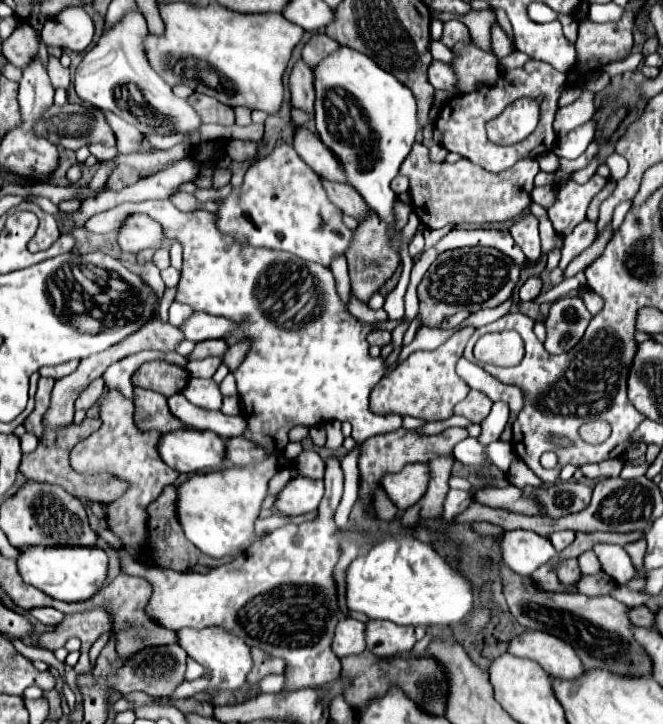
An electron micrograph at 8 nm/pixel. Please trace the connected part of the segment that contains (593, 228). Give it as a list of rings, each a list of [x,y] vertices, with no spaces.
[[[589,219],[581,221],[581,223],[573,229],[573,233],[563,239],[565,245],[563,245],[563,251],[561,251],[559,269],[563,271],[563,269],[567,267],[567,263],[569,263],[575,255],[579,255],[579,253],[585,251],[587,247],[591,247],[595,239],[597,239],[597,223],[595,223],[595,221],[589,221]]]

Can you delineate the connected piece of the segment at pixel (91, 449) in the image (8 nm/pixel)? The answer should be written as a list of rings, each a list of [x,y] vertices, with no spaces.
[[[109,389],[105,397],[99,403],[101,409],[101,429],[91,433],[87,439],[79,441],[69,455],[69,463],[75,471],[79,473],[101,473],[109,471],[111,475],[125,479],[131,487],[127,493],[105,505],[107,511],[107,527],[123,539],[127,545],[127,553],[137,561],[137,557],[143,553],[143,543],[147,541],[147,505],[155,501],[163,487],[171,485],[179,473],[171,469],[169,465],[163,463],[163,459],[157,453],[157,441],[159,441],[159,431],[139,431],[133,423],[133,403],[125,399],[119,391]]]

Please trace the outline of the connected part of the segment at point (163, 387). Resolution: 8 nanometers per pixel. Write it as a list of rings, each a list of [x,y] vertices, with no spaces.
[[[165,361],[143,363],[133,375],[133,385],[157,391],[165,397],[181,393],[189,381],[189,373],[183,367],[169,365]]]

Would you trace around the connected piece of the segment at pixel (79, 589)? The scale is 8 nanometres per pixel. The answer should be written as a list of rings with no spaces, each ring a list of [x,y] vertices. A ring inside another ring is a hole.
[[[23,545],[17,551],[17,569],[23,581],[59,601],[87,601],[107,577],[107,555],[97,545]]]

